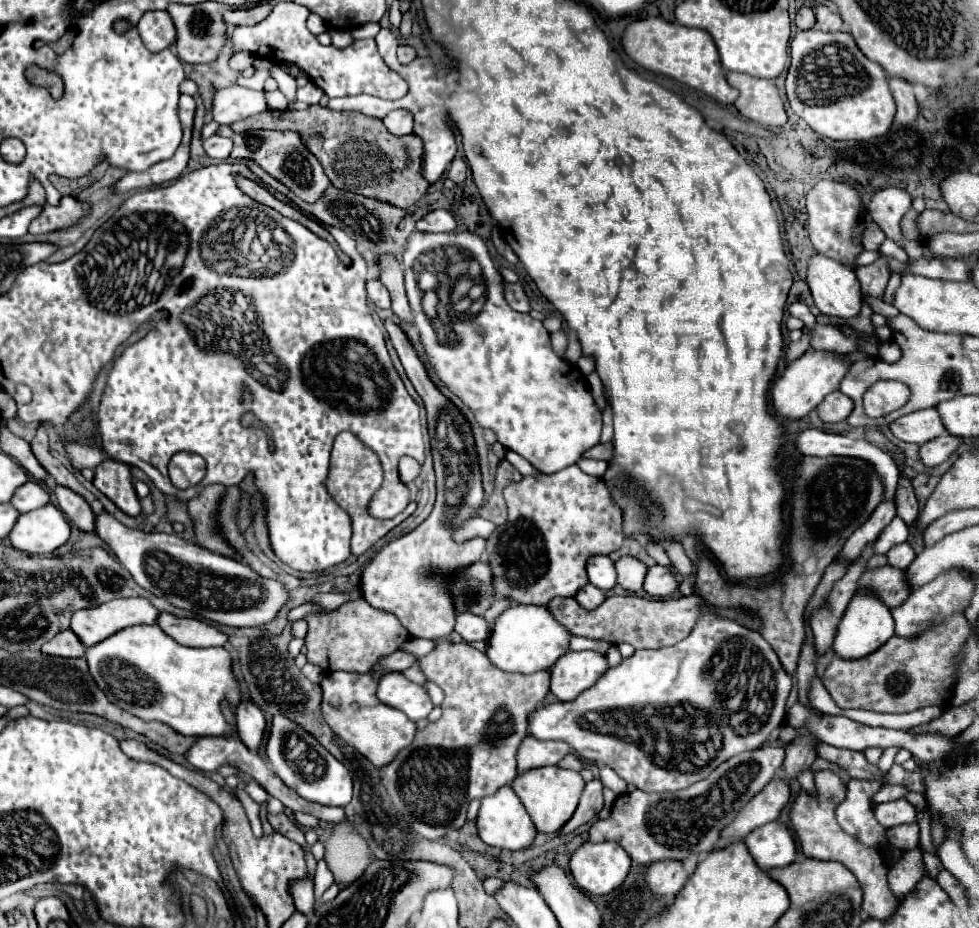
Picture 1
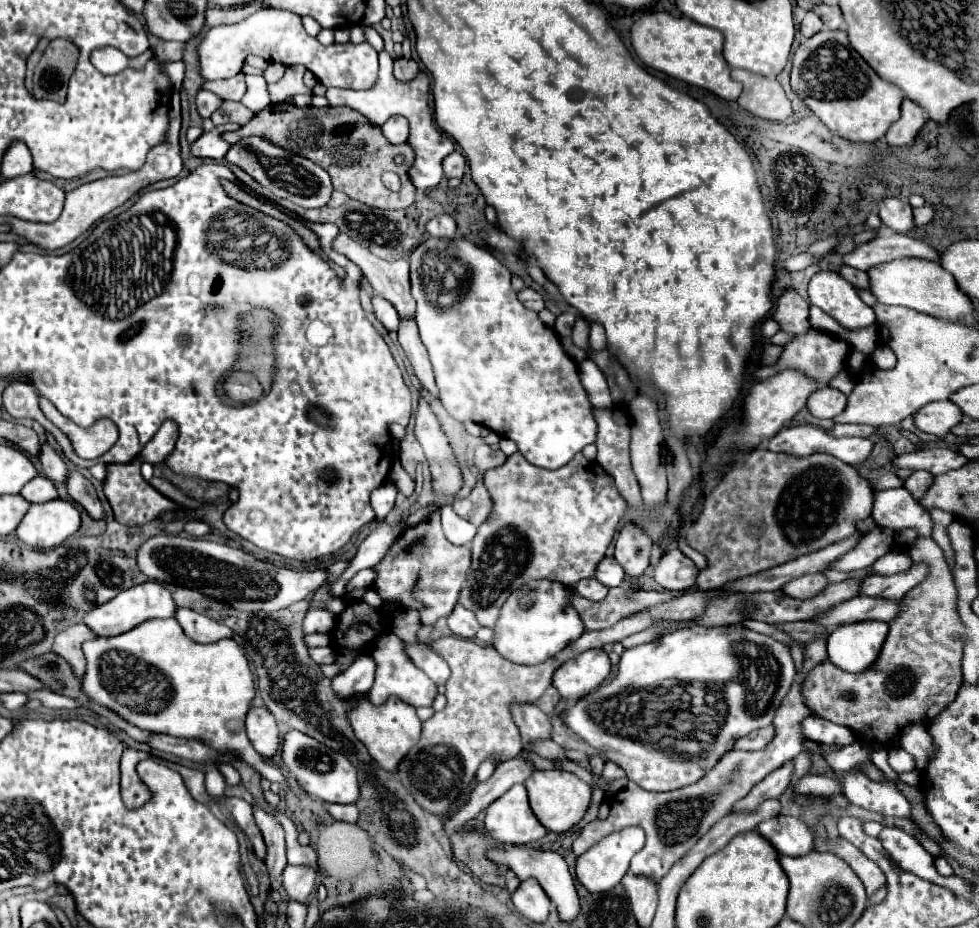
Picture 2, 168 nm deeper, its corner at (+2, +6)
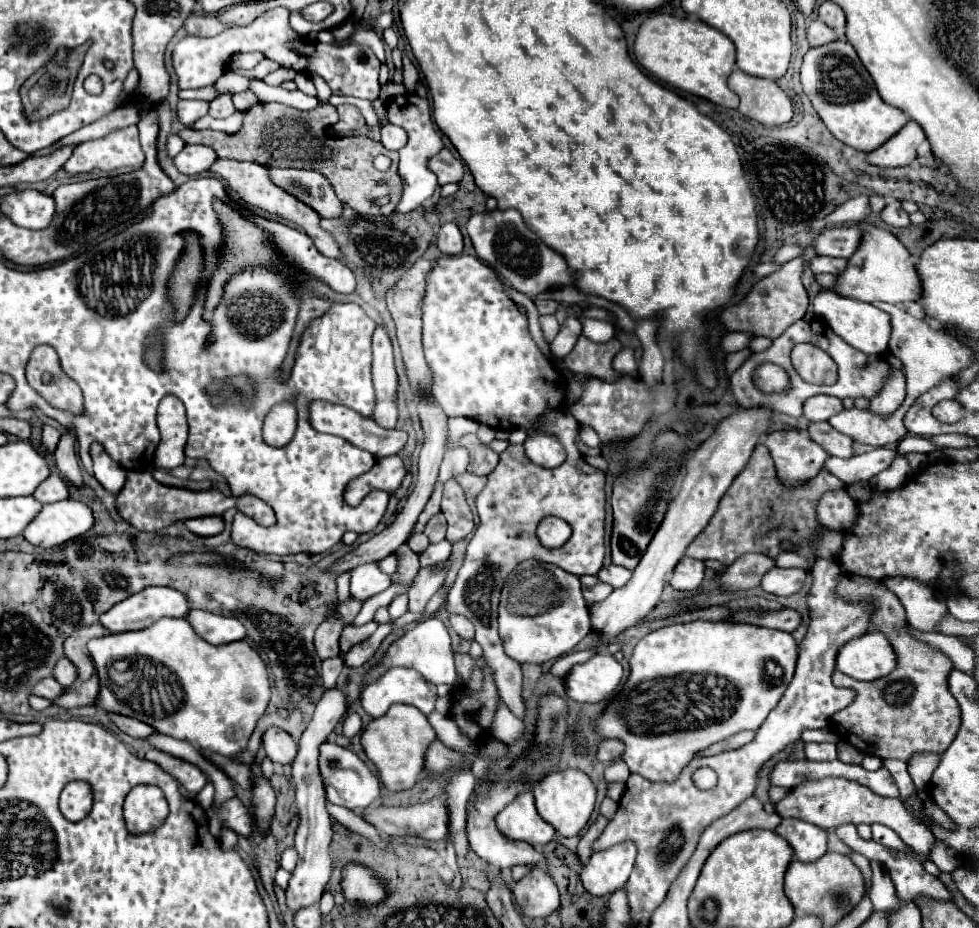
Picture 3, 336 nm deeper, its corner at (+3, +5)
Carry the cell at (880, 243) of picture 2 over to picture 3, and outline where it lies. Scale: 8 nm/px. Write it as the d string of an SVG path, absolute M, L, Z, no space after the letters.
M828 227L810 241L810 247L818 255L848 259L860 243L860 231L856 227Z

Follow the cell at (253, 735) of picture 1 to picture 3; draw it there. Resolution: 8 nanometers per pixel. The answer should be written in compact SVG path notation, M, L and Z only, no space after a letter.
M272 727L272 729L268 729L264 733L262 745L266 749L266 755L274 763L280 763L280 765L290 765L294 761L294 757L296 757L296 751L298 751L294 739L286 731L282 731L278 727Z

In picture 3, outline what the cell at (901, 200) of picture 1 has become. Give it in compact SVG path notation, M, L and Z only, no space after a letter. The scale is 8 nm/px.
M890 199L880 215L882 215L882 221L892 227L908 227L910 225L909 215L902 209L902 203L898 199Z

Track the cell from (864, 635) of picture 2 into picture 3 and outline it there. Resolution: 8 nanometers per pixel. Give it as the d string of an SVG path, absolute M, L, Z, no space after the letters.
M864 633L840 649L836 667L858 681L874 681L894 671L896 653L884 633Z

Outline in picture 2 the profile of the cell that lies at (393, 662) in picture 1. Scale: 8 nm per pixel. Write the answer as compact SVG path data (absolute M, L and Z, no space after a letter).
M369 652L359 654L357 660L341 674L333 678L333 690L341 700L349 700L357 692L369 692L375 676L375 660Z

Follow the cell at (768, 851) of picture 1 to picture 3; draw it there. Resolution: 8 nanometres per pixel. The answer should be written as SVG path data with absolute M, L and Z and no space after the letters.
M782 819L774 831L792 845L800 861L818 861L828 851L828 833L818 825L800 819Z

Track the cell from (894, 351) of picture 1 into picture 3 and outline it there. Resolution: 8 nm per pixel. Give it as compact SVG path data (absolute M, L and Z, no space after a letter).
M892 369L890 379L884 383L882 391L870 401L870 411L878 415L892 415L894 409L902 405L906 397L906 383L904 383L904 373L898 369Z

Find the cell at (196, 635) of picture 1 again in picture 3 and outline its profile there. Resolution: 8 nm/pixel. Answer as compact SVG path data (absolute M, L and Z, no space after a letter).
M192 609L188 615L188 621L196 629L196 633L212 645L232 643L246 637L244 625L234 617L224 617L224 615Z

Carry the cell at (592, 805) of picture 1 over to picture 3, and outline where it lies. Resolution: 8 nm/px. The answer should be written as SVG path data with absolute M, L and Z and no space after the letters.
M606 739L598 747L598 759L602 763L612 763L622 755L624 749L626 749L626 745L620 739Z

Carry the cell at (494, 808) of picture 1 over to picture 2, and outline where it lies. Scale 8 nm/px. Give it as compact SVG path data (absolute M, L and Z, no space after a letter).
M523 784L511 786L503 796L487 806L485 832L493 840L511 846L535 842L547 834L545 826L529 808Z

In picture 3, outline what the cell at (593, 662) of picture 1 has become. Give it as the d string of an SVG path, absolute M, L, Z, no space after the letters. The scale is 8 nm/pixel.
M596 653L592 659L588 659L586 663L574 665L566 677L566 695L578 703L600 703L602 699L606 699L608 695L612 695L616 691L616 687L620 685L624 677L624 669L622 665L608 653Z

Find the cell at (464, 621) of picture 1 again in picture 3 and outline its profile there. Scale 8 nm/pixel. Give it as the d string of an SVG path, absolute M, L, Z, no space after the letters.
M450 615L450 625L452 625L452 629L462 639L472 639L474 637L474 625L466 617L462 617L462 615Z

